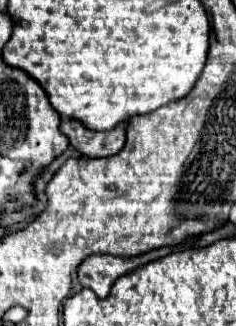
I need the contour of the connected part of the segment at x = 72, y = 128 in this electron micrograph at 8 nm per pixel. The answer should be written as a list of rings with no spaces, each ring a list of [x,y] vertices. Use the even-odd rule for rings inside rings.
[[[63,120],[59,130],[69,138],[71,146],[79,150],[85,158],[115,156],[125,144],[127,122],[119,122],[107,132],[91,132],[77,120]]]

